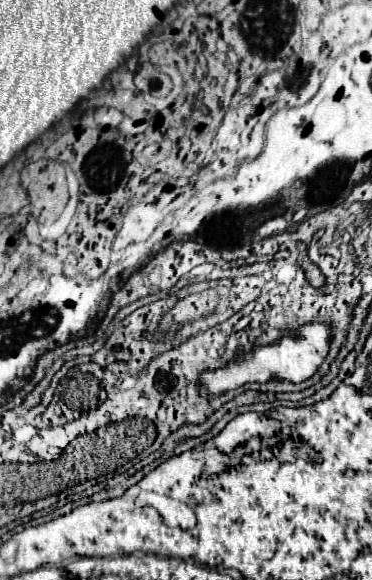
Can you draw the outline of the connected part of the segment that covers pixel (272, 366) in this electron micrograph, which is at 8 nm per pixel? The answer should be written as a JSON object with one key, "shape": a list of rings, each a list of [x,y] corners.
{"shape":[[[319,322],[305,324],[305,326],[299,328],[299,334],[297,334],[299,338],[293,332],[289,332],[277,344],[269,344],[269,346],[263,346],[263,348],[253,346],[251,350],[239,352],[241,362],[233,360],[225,368],[219,368],[219,370],[213,370],[213,372],[207,370],[207,372],[203,372],[201,380],[209,388],[211,394],[223,394],[223,392],[233,390],[237,386],[243,386],[245,382],[267,382],[269,378],[291,380],[291,382],[299,384],[303,380],[311,378],[315,374],[317,366],[327,356],[329,332],[331,332],[331,328],[327,324],[319,324]]]}

